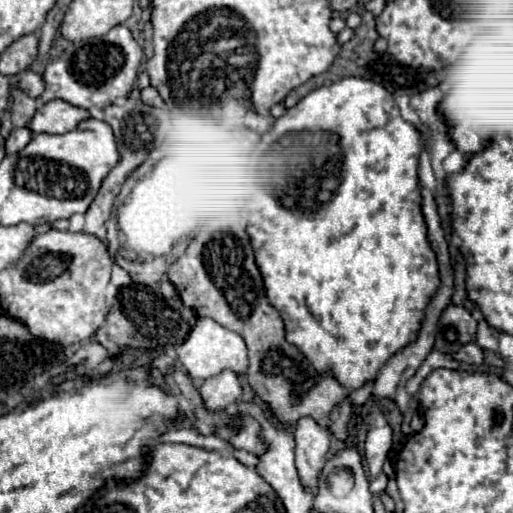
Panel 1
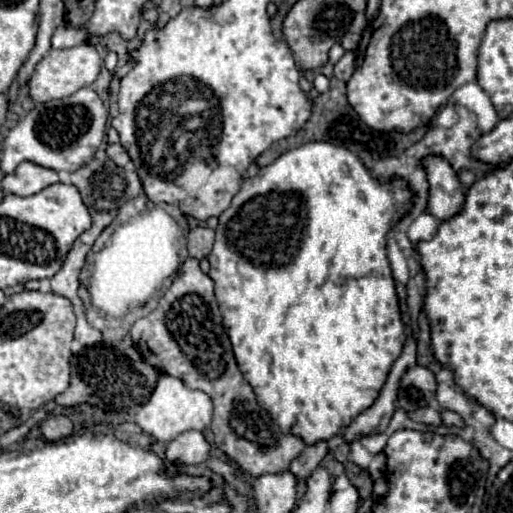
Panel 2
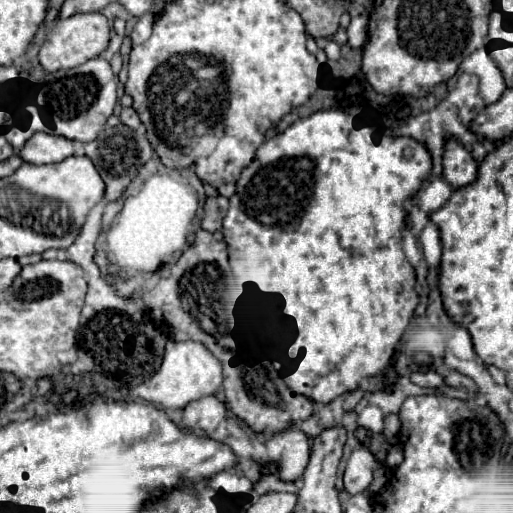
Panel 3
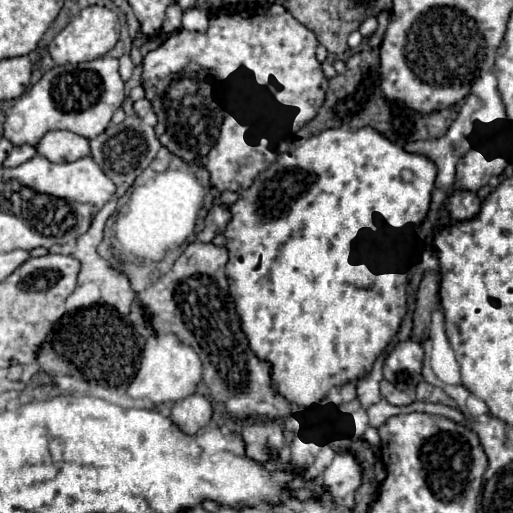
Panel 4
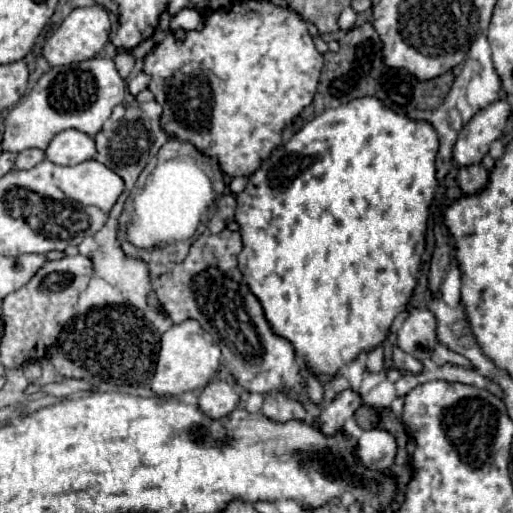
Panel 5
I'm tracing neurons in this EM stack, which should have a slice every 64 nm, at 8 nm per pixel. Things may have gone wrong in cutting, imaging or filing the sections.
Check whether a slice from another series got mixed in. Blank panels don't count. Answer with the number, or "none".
none

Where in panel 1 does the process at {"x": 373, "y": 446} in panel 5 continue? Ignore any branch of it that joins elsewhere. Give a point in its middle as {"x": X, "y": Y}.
{"x": 379, "y": 442}

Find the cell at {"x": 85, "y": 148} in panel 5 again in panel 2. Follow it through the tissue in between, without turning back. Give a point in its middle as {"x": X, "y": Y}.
{"x": 29, "y": 179}

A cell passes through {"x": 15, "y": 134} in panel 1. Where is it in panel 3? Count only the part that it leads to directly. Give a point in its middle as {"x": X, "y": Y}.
{"x": 2, "y": 170}

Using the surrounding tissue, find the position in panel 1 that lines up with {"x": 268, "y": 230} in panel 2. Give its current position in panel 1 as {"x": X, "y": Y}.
{"x": 304, "y": 166}

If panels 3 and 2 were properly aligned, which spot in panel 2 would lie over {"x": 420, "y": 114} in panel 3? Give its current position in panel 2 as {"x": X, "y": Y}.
{"x": 411, "y": 145}

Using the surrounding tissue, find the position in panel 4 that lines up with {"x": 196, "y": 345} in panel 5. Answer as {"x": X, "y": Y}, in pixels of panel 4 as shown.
{"x": 179, "y": 353}

